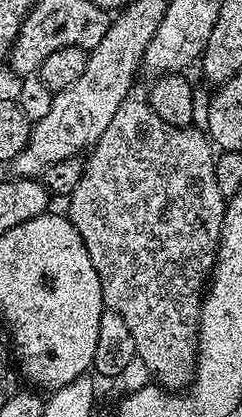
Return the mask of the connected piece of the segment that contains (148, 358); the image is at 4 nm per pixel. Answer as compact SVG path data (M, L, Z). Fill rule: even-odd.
M143 99L124 100L122 106L118 106L118 111L114 113L110 126L106 126L102 138L98 138L98 142L92 145L87 153L82 178L78 178L78 186L74 186L71 196L66 200L66 204L68 204L66 215L78 230L78 234L86 246L86 254L90 254L90 262L94 262L94 270L98 274L102 286L104 307L122 314L127 328L130 329L130 335L134 338L136 360L144 363L145 370L153 376L149 377L165 390L187 389L194 379L196 334L200 330L200 305L212 274L212 267L216 264L216 250L220 247L220 235L224 221L226 197L222 194L222 190L218 190L218 181L214 178L217 153L214 151L211 139L201 129L200 132L196 126L179 128L170 122L162 122L162 118L158 118L158 114L154 114L152 107Z

